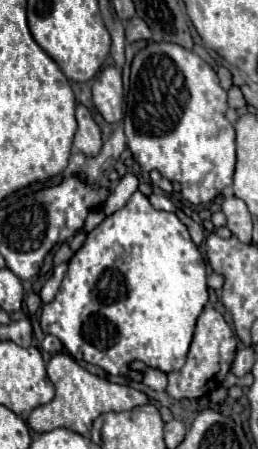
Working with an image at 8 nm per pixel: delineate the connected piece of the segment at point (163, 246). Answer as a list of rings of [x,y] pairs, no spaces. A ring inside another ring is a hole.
[[[136,191],[122,209],[106,217],[88,233],[84,245],[68,261],[68,273],[62,279],[54,301],[42,307],[40,327],[44,335],[56,335],[72,357],[74,349],[80,349],[86,363],[98,365],[108,375],[124,375],[130,381],[142,381],[142,373],[130,369],[132,361],[142,361],[146,367],[160,369],[164,373],[184,367],[196,319],[206,301],[206,269],[198,247],[188,235],[188,227],[176,213],[156,211],[148,197]]]

